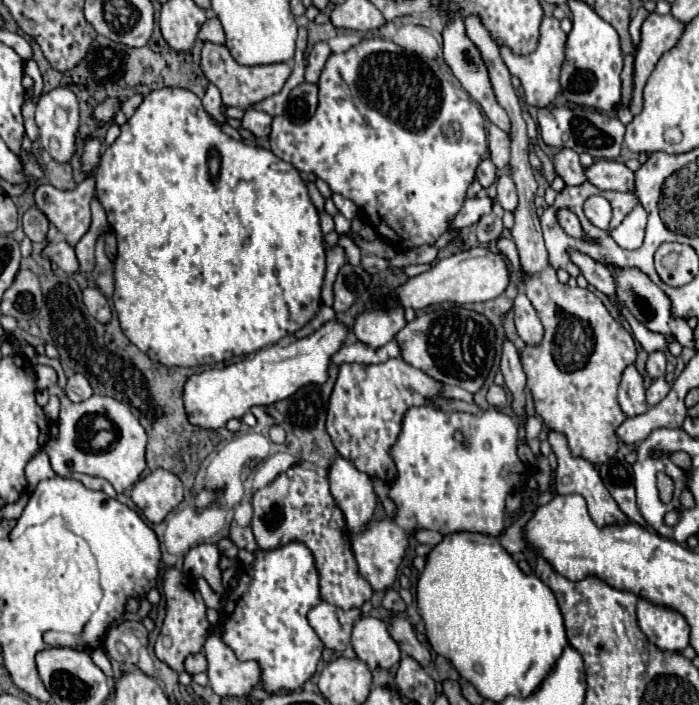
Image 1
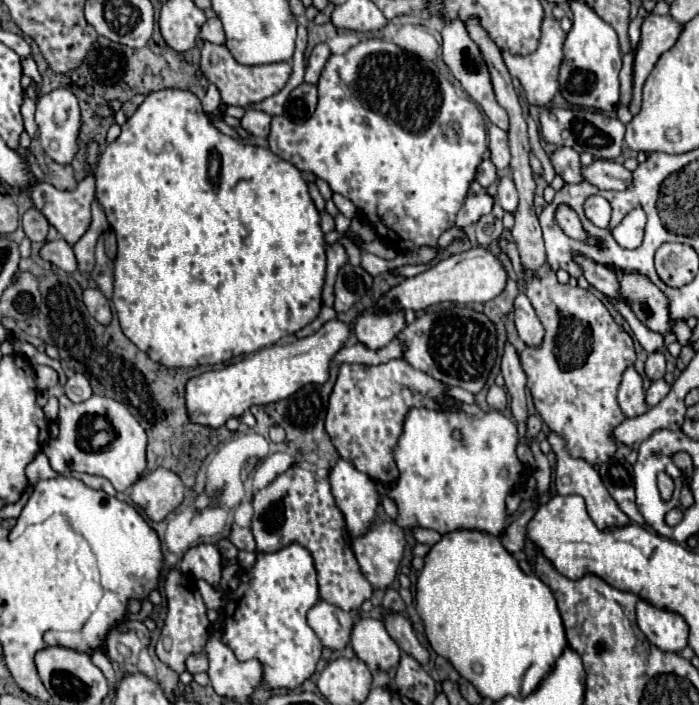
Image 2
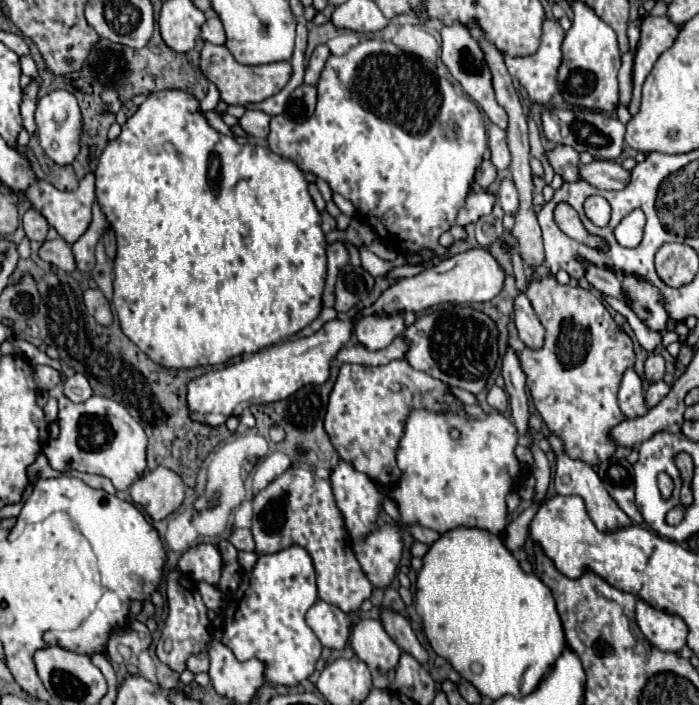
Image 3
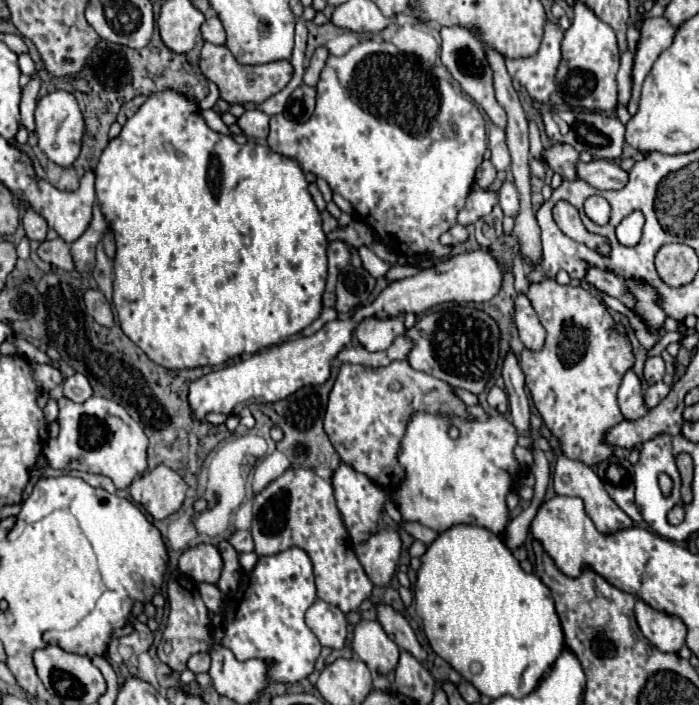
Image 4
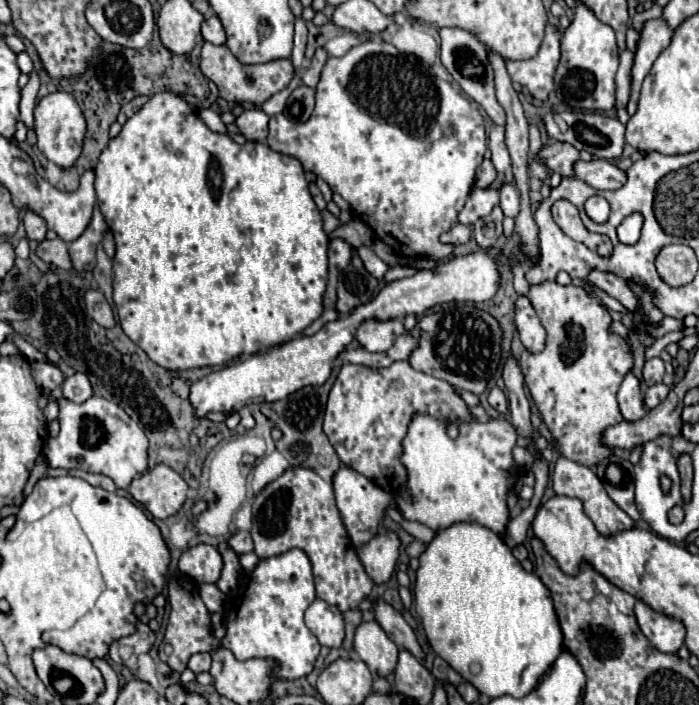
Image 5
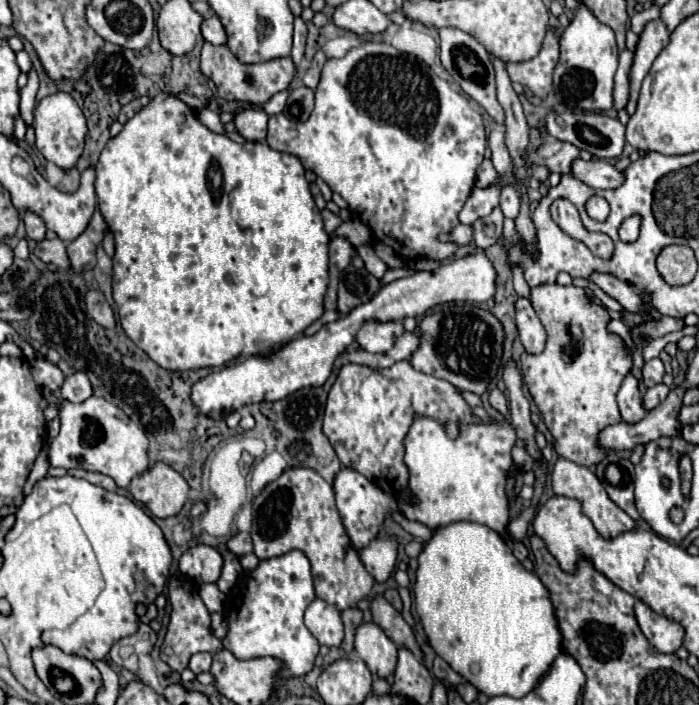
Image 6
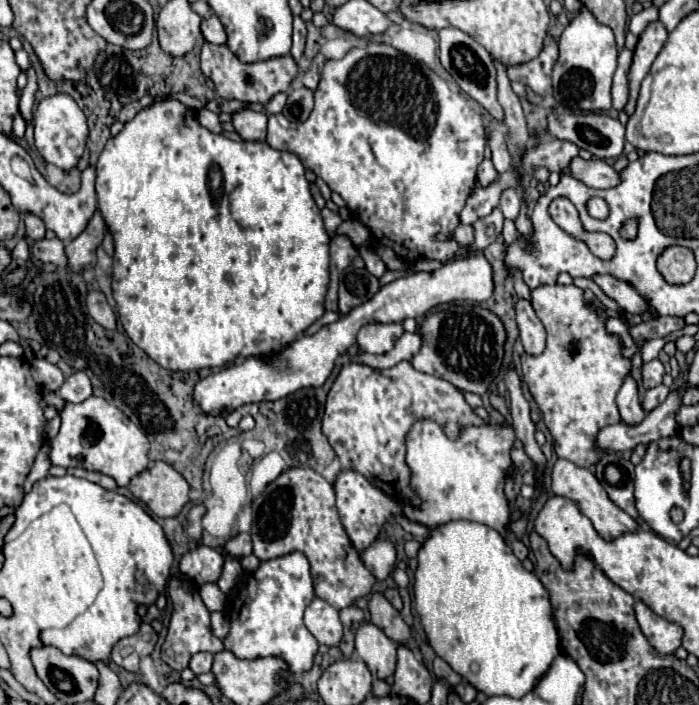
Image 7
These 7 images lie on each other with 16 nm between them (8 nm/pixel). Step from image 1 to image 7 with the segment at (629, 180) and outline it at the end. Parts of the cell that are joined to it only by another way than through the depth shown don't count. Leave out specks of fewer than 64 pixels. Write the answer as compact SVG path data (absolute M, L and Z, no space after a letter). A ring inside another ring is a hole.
M576 156L572 158L572 164L568 164L564 174L574 176L576 180L584 182L590 188L612 188L620 182L618 172L606 160L600 158L582 160L580 156Z

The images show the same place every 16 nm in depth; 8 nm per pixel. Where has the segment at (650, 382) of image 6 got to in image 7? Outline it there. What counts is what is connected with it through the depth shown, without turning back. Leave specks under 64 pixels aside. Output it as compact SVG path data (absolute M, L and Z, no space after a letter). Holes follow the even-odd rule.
M656 358L656 360L648 362L648 364L644 364L644 368L642 368L642 386L644 388L654 388L656 384L662 382L662 376L664 376L664 366Z

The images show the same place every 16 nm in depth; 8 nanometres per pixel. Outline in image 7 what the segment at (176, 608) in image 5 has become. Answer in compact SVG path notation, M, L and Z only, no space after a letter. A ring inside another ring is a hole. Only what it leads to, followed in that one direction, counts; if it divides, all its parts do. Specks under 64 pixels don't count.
M188 584L188 588L170 588L168 594L170 594L172 602L174 602L174 612L172 612L168 636L166 636L164 644L162 644L162 660L168 666L172 666L174 670L182 672L196 652L214 652L216 654L216 652L224 650L224 644L222 644L220 638L216 638L212 634L210 612L204 606L204 602L202 602L196 586Z

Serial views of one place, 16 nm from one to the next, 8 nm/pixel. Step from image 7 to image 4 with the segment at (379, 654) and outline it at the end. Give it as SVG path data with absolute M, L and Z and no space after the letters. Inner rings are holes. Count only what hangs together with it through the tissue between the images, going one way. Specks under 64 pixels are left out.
M362 620L356 626L352 650L370 670L378 670L384 676L396 668L400 656L400 648L396 648L376 620Z

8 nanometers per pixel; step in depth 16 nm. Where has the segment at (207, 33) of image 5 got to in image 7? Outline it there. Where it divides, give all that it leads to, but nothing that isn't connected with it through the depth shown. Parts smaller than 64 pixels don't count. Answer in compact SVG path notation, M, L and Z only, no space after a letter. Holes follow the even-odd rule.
M214 14L202 22L202 34L212 44L226 44L224 26L222 26L222 22Z

